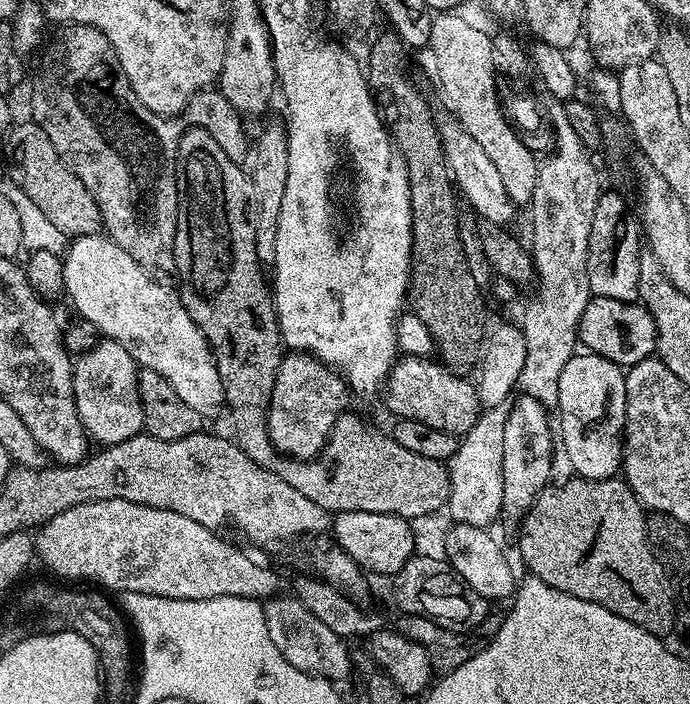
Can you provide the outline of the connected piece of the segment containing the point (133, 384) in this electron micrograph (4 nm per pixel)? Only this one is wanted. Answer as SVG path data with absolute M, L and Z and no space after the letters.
M99 339L73 361L72 385L79 420L89 437L108 447L124 442L143 431L141 399L138 398L139 365L124 346Z

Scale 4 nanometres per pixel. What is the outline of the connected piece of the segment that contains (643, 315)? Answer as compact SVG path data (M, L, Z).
M593 296L578 325L578 340L589 353L621 366L629 366L651 357L656 351L656 323L639 302Z

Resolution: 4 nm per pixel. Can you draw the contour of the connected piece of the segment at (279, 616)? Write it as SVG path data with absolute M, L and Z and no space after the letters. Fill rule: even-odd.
M277 594L265 601L264 617L266 618L266 634L270 634L270 642L298 670L307 672L309 676L321 676L323 680L341 682L352 672L352 656L348 653L345 641L326 622L314 618L306 606L297 600L295 595Z

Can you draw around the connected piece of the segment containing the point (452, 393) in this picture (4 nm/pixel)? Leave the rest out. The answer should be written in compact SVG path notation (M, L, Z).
M401 355L388 372L388 378L382 385L383 392L384 404L393 412L393 417L422 422L426 426L434 426L434 430L451 432L457 438L463 437L465 432L472 429L474 422L478 422L482 411L479 395L476 393L476 385L471 379L468 381L468 378L463 375L449 372L443 364L435 359L422 356Z

